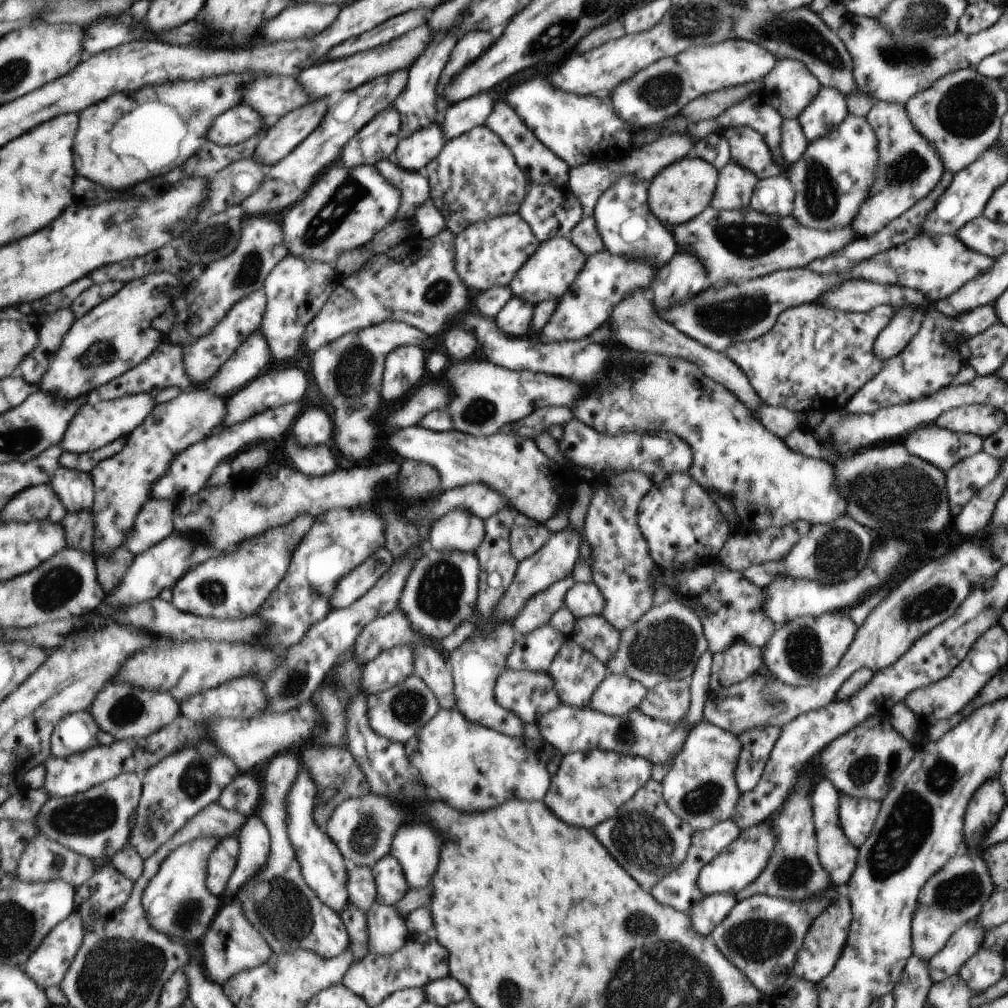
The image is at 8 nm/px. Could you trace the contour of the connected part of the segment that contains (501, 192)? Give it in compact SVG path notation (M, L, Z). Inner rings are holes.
M486 125L447 141L442 153L423 173L429 181L431 200L454 235L474 222L518 213L530 183L512 150Z

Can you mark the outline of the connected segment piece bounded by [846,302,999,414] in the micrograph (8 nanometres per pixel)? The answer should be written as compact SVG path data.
M995 302L973 309L970 313L960 314L959 317L946 317L936 310L934 305L930 306L925 312L919 332L911 339L908 346L896 357L884 362L880 373L876 374L876 377L872 378L872 381L869 381L847 403L846 410L851 414L876 413L876 410L888 406L918 401L920 398L938 393L942 388L952 385L954 376L958 374L964 363L959 353L943 342L943 332L956 331L956 334L964 339L973 338L998 322L999 316L996 315Z

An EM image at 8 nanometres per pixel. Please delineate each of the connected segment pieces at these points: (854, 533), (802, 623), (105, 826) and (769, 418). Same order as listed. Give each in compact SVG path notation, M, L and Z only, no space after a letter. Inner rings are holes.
M844 514L829 524L811 525L810 532L780 562L780 575L811 579L822 583L840 583L856 577L870 556L872 538L868 528Z
M836 611L822 614L819 618L810 616L794 618L778 626L775 634L763 647L763 665L786 685L794 687L816 685L839 666L848 648L855 641L854 632L856 632L854 622Z
M126 772L87 792L67 798L52 797L47 806L44 806L36 824L49 838L79 854L96 860L114 860L131 842L132 820L141 806L143 791L143 777Z
M762 404L760 410L752 410L752 414L756 414L756 418L760 418L760 422L768 426L768 430L780 434L780 438L786 438L800 422L804 422L804 414L798 414L784 406L776 408L776 406Z

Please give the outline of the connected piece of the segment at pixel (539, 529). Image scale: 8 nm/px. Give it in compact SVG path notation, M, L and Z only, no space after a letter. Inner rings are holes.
M516 512L516 522L511 530L511 551L519 561L525 561L537 553L551 538L552 532L544 523L533 522L524 514Z

